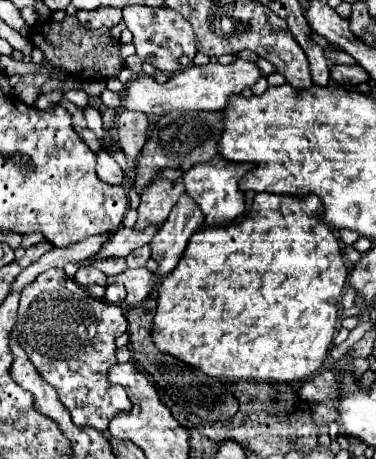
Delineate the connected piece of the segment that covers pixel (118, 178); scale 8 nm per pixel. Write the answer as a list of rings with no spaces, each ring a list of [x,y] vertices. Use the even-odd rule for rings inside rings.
[[[102,150],[98,152],[98,162],[96,162],[96,172],[98,172],[98,178],[112,184],[112,186],[118,186],[124,182],[124,170],[114,162],[114,158]]]

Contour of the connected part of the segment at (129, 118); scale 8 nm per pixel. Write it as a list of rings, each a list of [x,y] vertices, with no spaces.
[[[124,110],[118,114],[116,124],[118,124],[116,126],[116,140],[118,140],[120,148],[124,150],[126,158],[130,162],[134,162],[144,146],[144,114]]]

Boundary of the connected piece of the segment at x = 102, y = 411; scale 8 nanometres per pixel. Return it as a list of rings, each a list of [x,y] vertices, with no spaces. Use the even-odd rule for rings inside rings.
[[[52,268],[52,272],[40,274],[30,288],[20,294],[14,334],[38,374],[58,392],[60,402],[72,414],[72,422],[106,432],[116,414],[132,410],[124,388],[108,380],[108,370],[118,364],[116,338],[122,336],[126,328],[128,322],[120,306],[92,298],[66,276],[64,270]]]

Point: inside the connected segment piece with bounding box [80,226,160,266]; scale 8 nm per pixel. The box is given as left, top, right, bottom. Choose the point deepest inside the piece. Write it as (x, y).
(124, 240)

